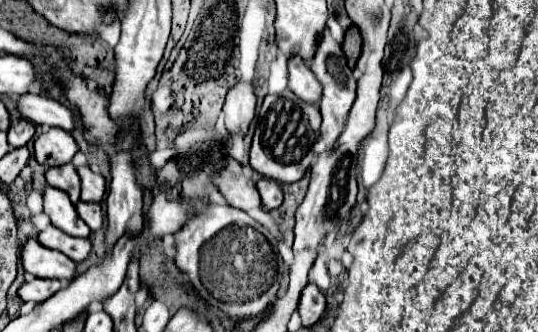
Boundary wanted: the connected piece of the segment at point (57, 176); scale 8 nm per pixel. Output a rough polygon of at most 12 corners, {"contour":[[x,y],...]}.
{"contour":[[72,163],[50,167],[50,187],[68,193],[74,205],[80,199],[80,175]]}

